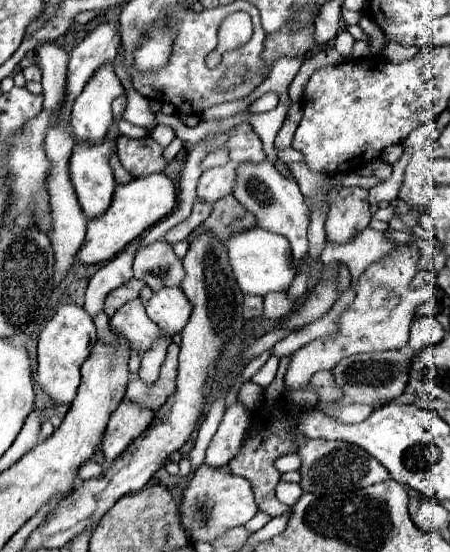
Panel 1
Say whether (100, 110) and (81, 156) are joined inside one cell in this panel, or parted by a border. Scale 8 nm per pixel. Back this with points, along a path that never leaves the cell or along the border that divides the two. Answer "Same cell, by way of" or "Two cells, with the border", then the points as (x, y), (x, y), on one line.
Two cells, with the border (75, 143), (93, 146), (101, 145), (114, 122), (111, 104), (114, 102), (114, 99), (126, 95)

